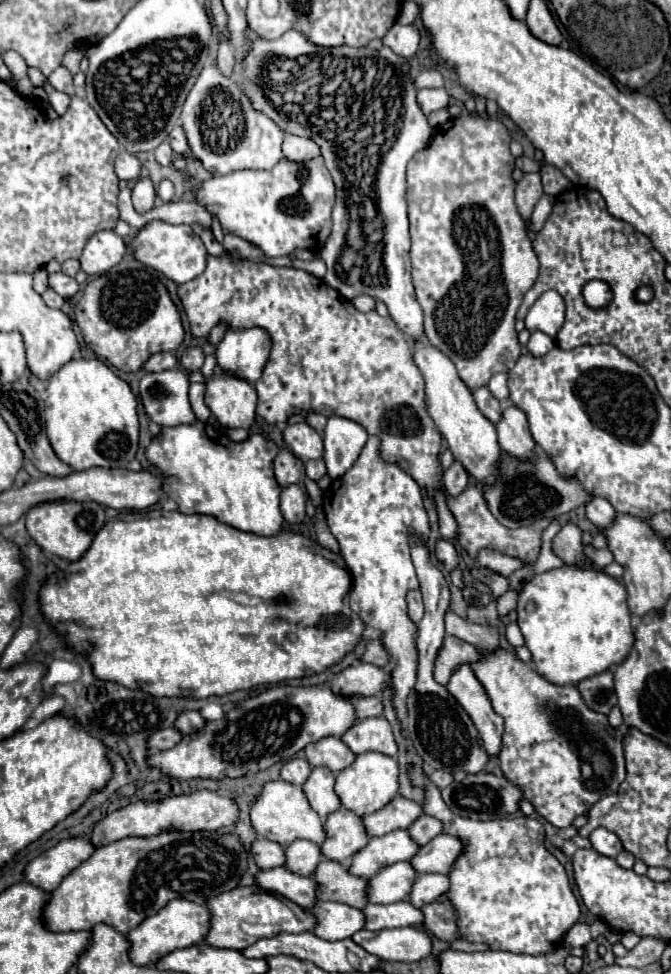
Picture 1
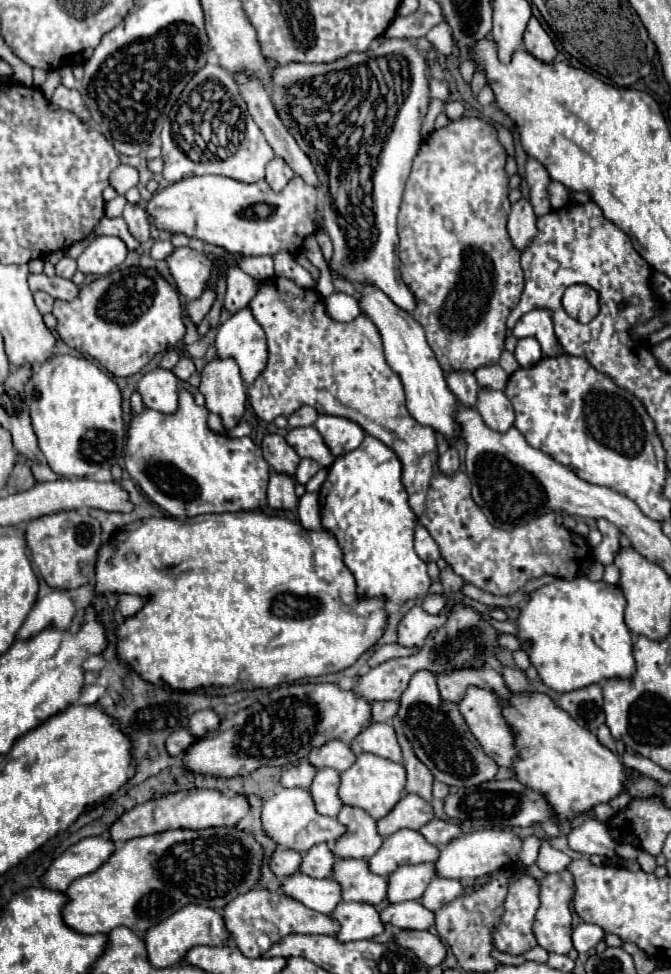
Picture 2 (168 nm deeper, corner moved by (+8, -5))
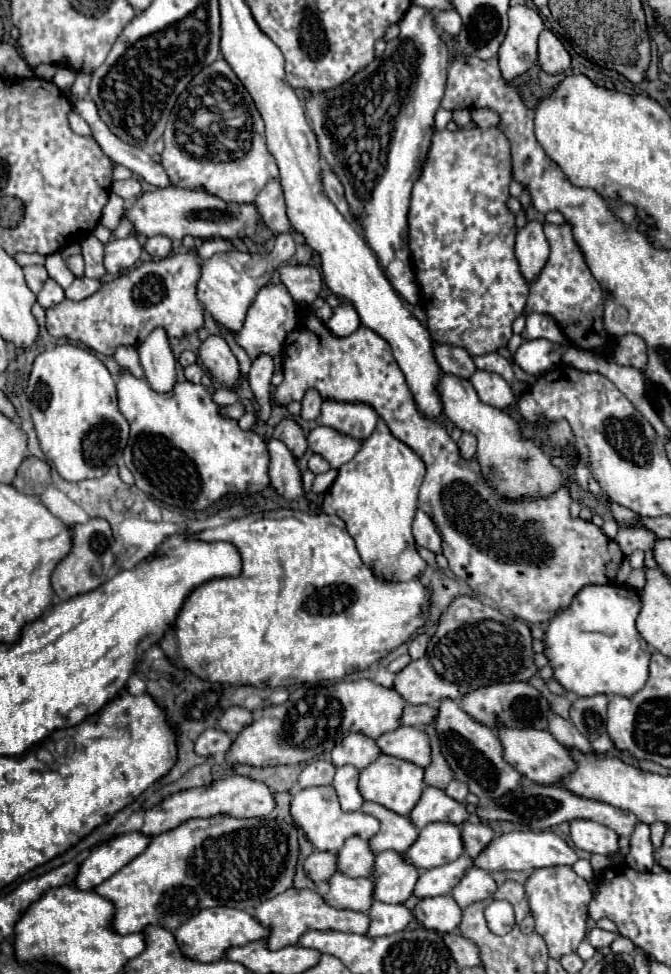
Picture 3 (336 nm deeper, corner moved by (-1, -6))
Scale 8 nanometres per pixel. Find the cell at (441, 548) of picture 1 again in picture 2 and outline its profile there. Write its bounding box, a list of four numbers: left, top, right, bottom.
[414,525,440,563]

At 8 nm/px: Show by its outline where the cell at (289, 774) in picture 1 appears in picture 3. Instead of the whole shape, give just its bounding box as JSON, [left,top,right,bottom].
[299,760,335,788]

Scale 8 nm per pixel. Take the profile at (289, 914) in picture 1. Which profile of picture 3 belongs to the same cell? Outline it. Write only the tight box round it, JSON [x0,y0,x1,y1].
[255,888,367,950]

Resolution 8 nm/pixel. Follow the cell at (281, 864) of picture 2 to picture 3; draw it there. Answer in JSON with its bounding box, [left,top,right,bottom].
[303,852,335,884]

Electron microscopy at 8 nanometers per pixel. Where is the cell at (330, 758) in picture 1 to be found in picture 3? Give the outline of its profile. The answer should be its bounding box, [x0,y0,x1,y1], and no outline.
[331,734,379,770]

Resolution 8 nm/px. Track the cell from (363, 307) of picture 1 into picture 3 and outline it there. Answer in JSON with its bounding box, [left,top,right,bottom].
[327,300,361,336]

